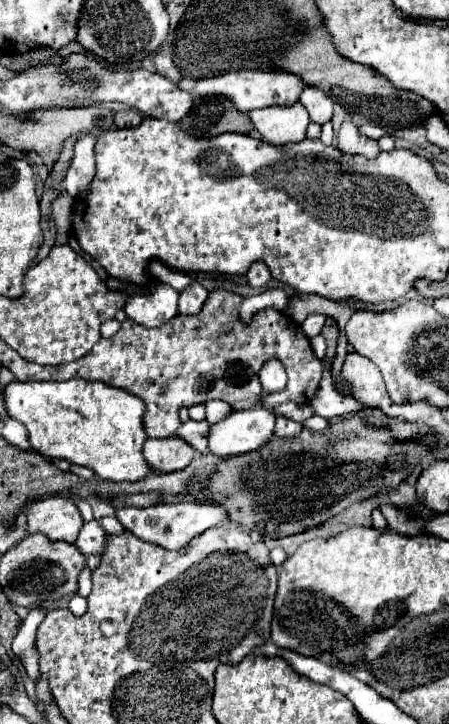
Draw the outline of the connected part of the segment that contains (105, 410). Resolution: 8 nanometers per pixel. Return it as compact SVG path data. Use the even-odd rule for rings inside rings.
M70 379L62 383L42 383L42 381L14 381L4 391L4 403L8 415L20 421L28 429L30 445L34 451L48 459L64 459L94 471L102 481L140 481L152 473L152 467L142 455L142 445L148 439L144 429L144 411L146 405L142 399L118 389L102 385L100 381Z

